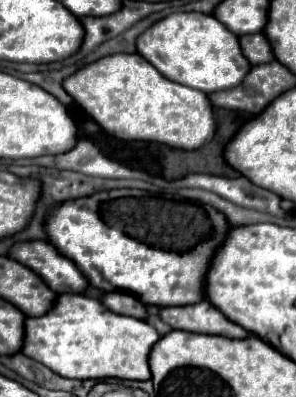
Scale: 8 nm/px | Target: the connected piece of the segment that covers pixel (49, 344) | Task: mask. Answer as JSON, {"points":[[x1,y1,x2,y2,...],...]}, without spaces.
{"points":[[58,293,52,309,42,317,26,317,22,353,66,379,118,377,144,381,150,379,150,347,158,339,156,329,142,319,112,313,98,299,80,293]]}

